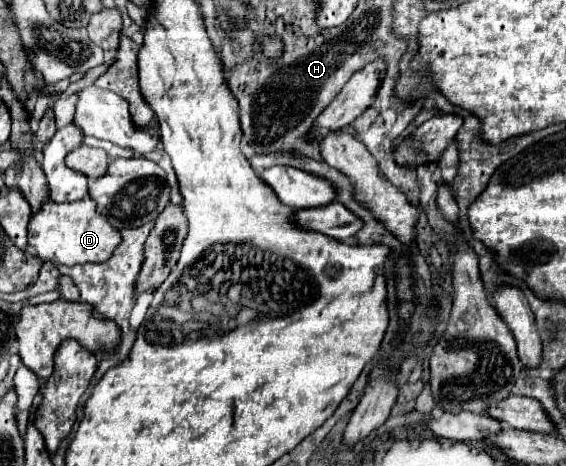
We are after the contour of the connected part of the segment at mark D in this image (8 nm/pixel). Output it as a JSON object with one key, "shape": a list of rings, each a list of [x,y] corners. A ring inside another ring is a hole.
{"shape":[[[92,198],[68,204],[44,202],[42,210],[34,214],[30,220],[30,236],[28,236],[30,248],[44,262],[64,266],[106,262],[106,258],[110,258],[110,254],[114,254],[114,250],[118,248],[118,240],[122,240],[122,234],[114,226],[110,226],[108,218],[102,218],[102,214],[96,212]]]}

